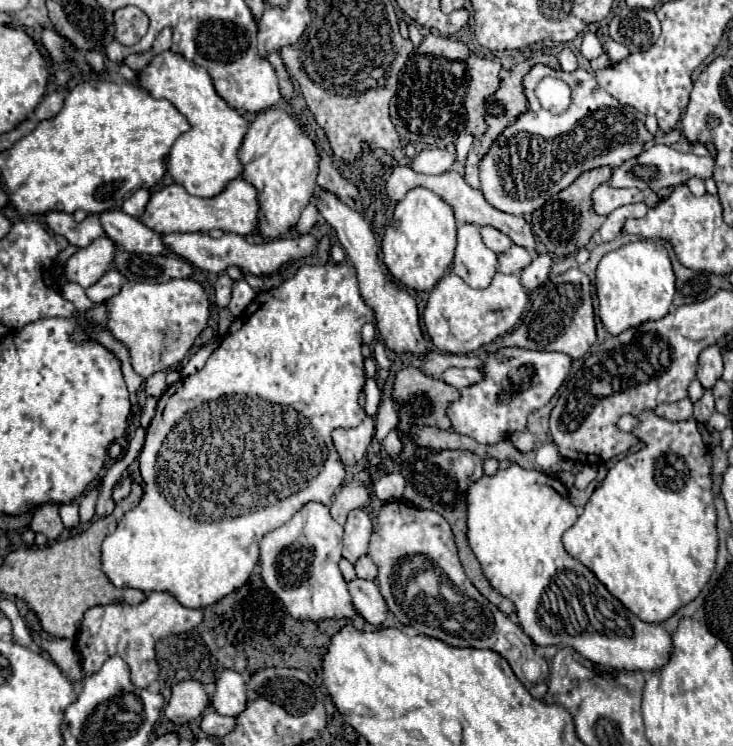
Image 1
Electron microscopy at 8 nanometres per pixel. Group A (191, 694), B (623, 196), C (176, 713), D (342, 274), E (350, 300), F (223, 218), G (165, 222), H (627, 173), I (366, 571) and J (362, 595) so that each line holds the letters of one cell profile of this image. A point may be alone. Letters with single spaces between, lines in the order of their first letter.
A C
B
D E
F G
H
I
J

